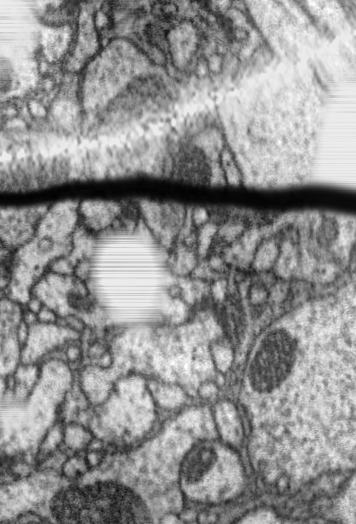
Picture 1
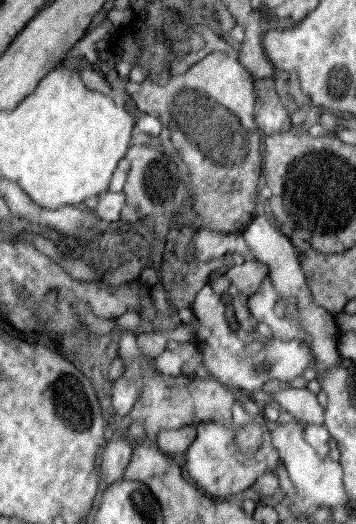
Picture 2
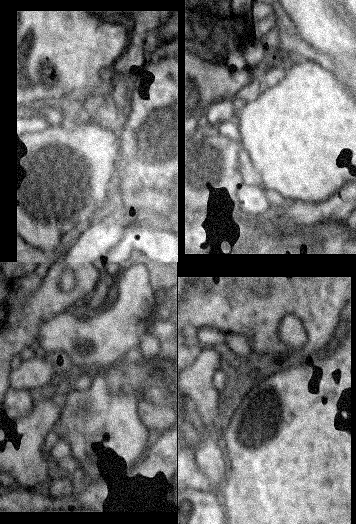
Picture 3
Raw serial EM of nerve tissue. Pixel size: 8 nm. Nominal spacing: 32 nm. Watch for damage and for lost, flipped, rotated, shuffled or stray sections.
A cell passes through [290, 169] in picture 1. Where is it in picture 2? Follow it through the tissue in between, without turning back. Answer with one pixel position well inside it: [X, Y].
[62, 143]

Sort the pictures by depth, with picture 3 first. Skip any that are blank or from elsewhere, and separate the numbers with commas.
3, 2, 1

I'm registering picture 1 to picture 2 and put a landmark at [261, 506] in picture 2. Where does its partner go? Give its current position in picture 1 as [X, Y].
[81, 457]

